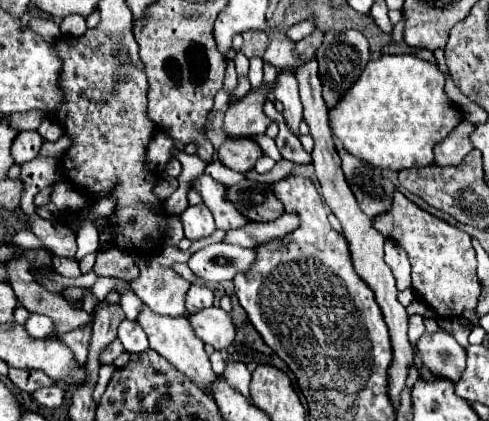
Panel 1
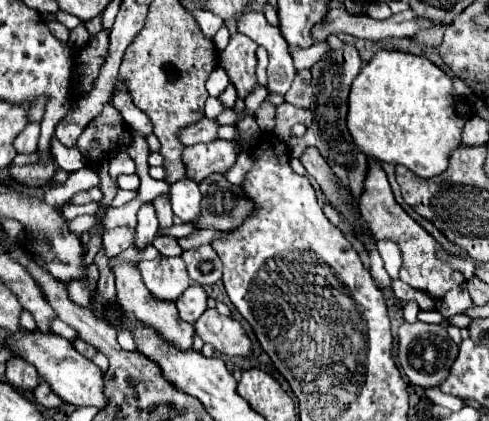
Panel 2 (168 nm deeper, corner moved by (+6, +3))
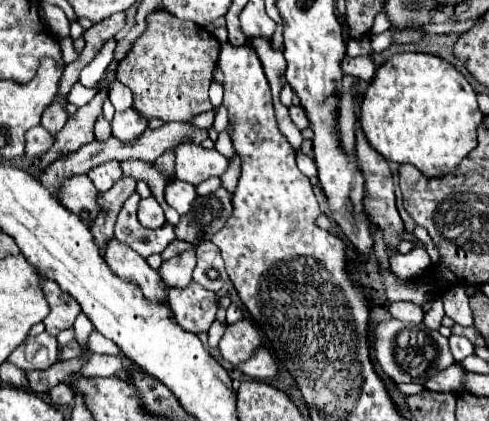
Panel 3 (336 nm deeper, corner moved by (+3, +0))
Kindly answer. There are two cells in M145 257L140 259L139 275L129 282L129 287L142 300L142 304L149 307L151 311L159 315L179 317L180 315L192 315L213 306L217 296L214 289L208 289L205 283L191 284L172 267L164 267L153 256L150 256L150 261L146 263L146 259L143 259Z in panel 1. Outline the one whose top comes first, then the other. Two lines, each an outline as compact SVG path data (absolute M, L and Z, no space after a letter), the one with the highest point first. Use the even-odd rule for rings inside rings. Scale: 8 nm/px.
M146 256L142 257L139 262L139 275L133 281L129 282L129 287L137 297L142 300L142 304L149 307L151 311L159 315L168 315L171 317L179 317L180 315L188 315L185 307L185 298L191 283L179 275L172 267L164 267L158 263L153 256L150 256L146 263Z
M198 282L191 284L185 298L187 314L192 315L208 307L212 307L216 296L216 291L208 289L205 283Z

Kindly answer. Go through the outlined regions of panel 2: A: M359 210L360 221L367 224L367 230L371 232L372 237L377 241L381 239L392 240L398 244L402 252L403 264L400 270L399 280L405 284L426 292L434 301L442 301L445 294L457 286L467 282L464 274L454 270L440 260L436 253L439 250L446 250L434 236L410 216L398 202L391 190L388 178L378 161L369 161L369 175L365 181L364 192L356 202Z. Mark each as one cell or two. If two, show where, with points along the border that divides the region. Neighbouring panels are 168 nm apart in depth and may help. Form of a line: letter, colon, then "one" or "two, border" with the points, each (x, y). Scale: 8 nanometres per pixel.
A: one

